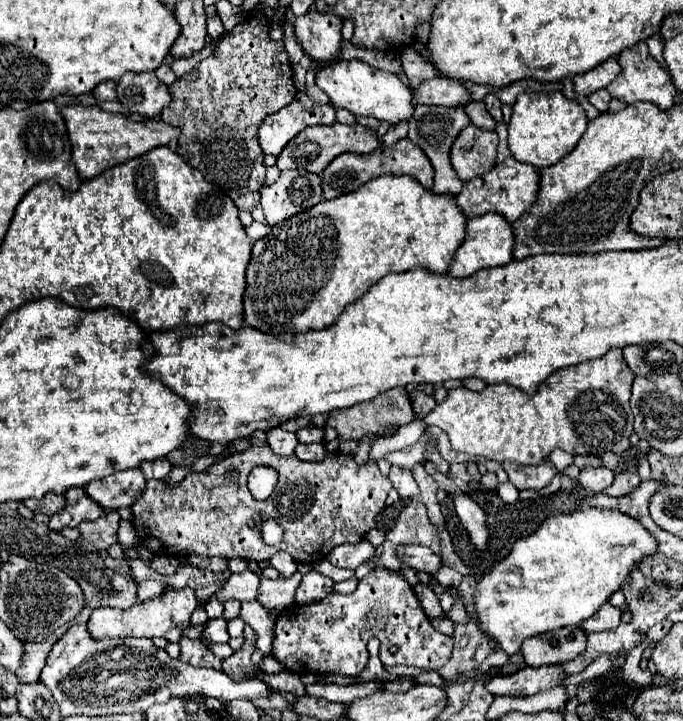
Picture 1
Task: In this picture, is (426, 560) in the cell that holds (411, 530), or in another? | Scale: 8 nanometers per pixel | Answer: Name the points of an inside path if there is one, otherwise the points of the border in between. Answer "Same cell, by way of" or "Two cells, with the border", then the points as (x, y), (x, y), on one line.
Two cells, with the border (406, 566), (406, 564), (395, 555), (397, 546), (419, 544), (422, 546), (430, 547), (433, 550), (433, 553), (436, 553), (438, 556), (441, 557)

